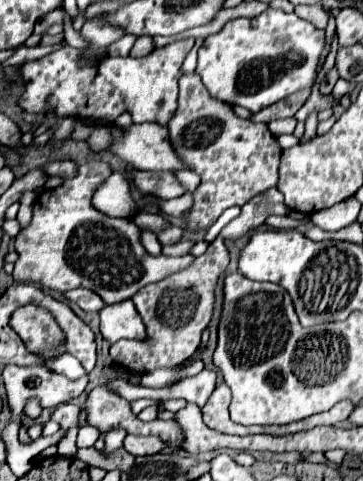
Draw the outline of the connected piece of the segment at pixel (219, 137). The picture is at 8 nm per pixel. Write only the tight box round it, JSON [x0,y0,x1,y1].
[168,73,282,229]

